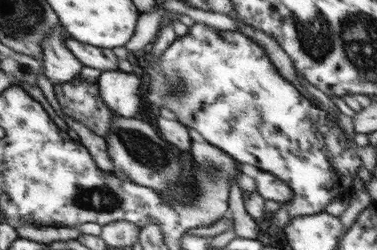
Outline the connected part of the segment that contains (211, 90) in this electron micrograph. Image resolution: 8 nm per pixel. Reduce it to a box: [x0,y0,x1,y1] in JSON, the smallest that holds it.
[140,22,360,230]

